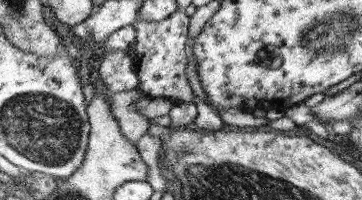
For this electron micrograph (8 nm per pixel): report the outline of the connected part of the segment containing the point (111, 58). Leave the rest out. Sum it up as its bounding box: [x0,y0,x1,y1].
[99,51,138,94]

